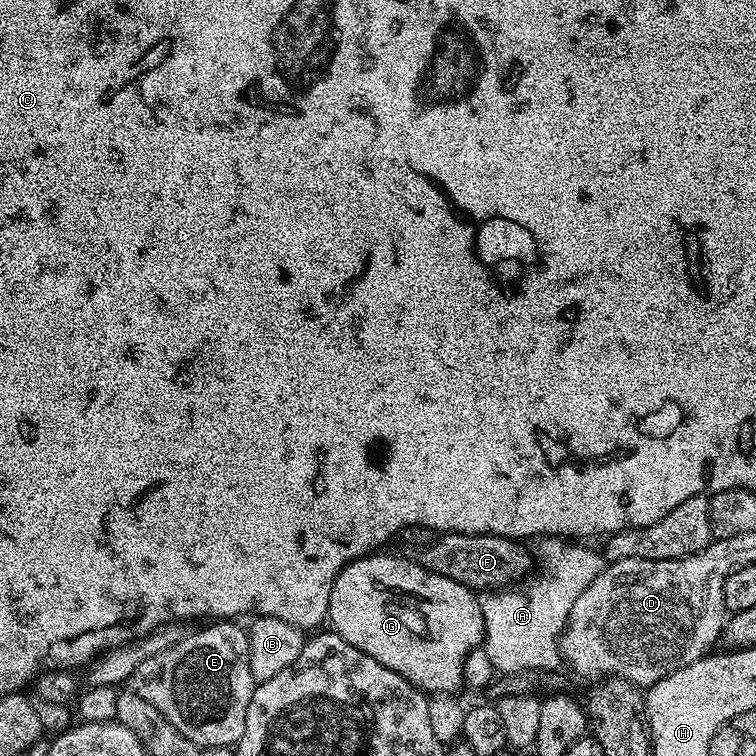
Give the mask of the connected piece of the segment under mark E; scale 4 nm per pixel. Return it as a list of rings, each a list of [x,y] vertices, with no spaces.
[[[210,622],[206,628],[197,632],[189,631],[174,646],[146,658],[134,670],[130,686],[178,734],[190,738],[200,749],[205,748],[232,748],[242,738],[242,730],[246,730],[246,710],[250,710],[250,698],[256,689],[257,680],[250,674],[248,665],[248,634],[243,627],[239,628],[236,622]]]

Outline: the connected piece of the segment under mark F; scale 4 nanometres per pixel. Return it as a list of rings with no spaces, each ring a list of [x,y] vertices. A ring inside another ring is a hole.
[[[445,532],[437,535],[430,546],[419,549],[418,562],[426,570],[442,574],[442,578],[450,578],[473,590],[503,590],[523,581],[533,571],[533,555],[531,558],[524,547],[523,543],[509,540],[506,536]]]

